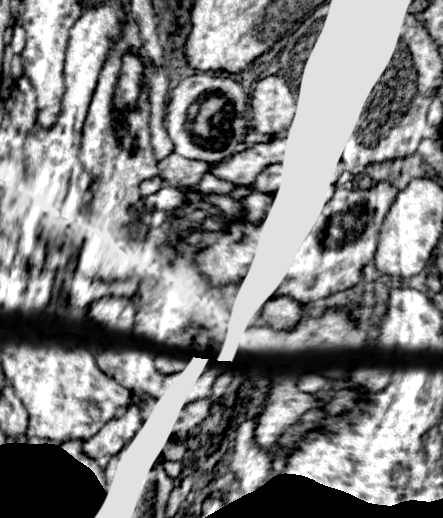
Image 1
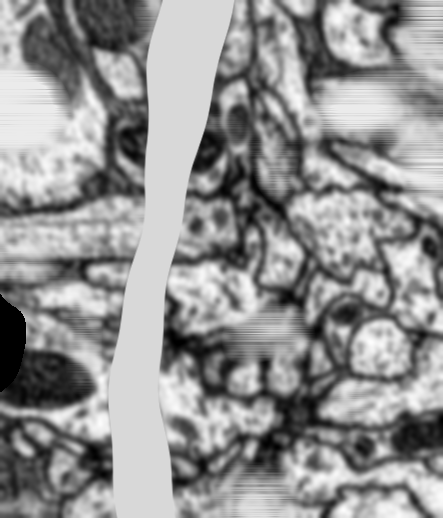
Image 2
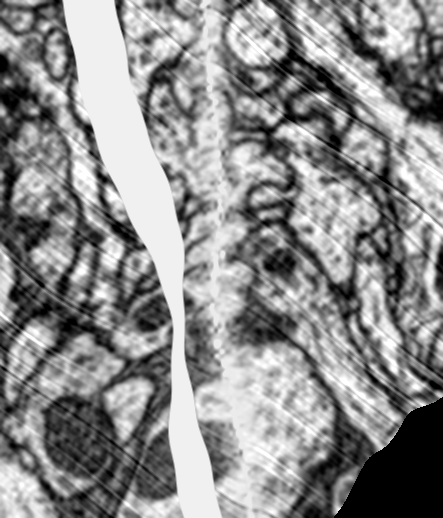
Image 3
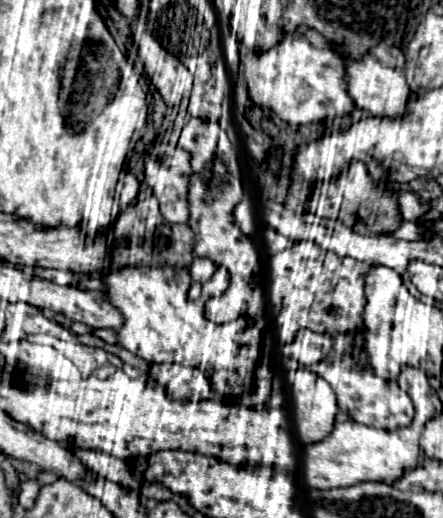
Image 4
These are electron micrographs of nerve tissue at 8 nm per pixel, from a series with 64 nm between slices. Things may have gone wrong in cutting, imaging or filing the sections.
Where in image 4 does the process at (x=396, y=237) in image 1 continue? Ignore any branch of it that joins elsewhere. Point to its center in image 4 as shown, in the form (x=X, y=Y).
(x=254, y=10)

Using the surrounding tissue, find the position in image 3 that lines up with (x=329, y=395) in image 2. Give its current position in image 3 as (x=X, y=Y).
(x=321, y=57)

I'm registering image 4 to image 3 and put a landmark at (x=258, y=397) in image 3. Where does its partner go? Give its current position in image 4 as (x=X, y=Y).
(x=65, y=148)

